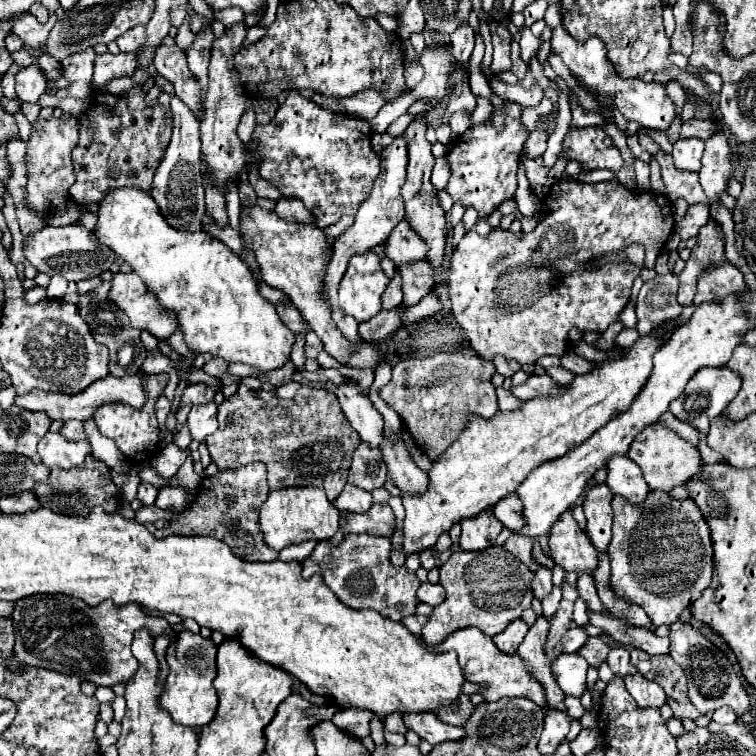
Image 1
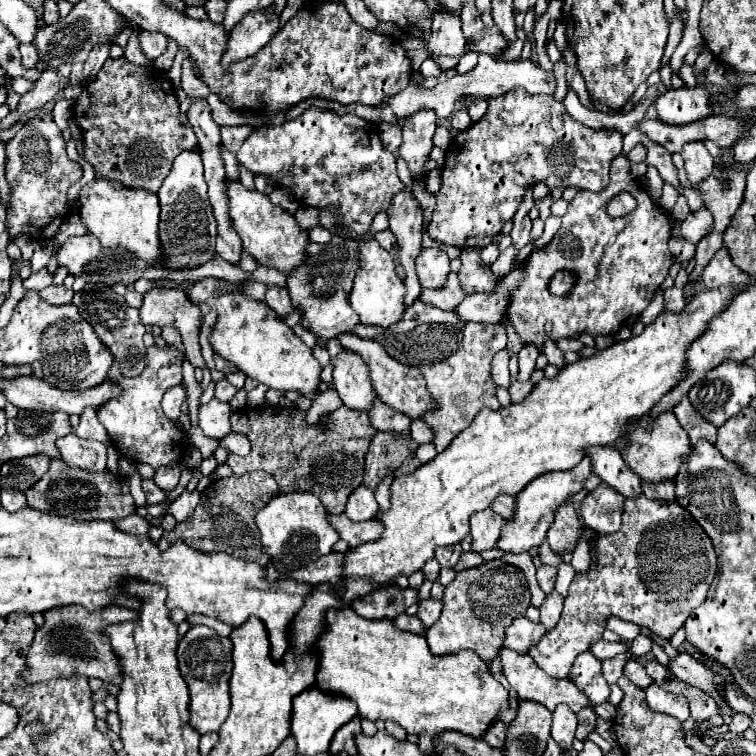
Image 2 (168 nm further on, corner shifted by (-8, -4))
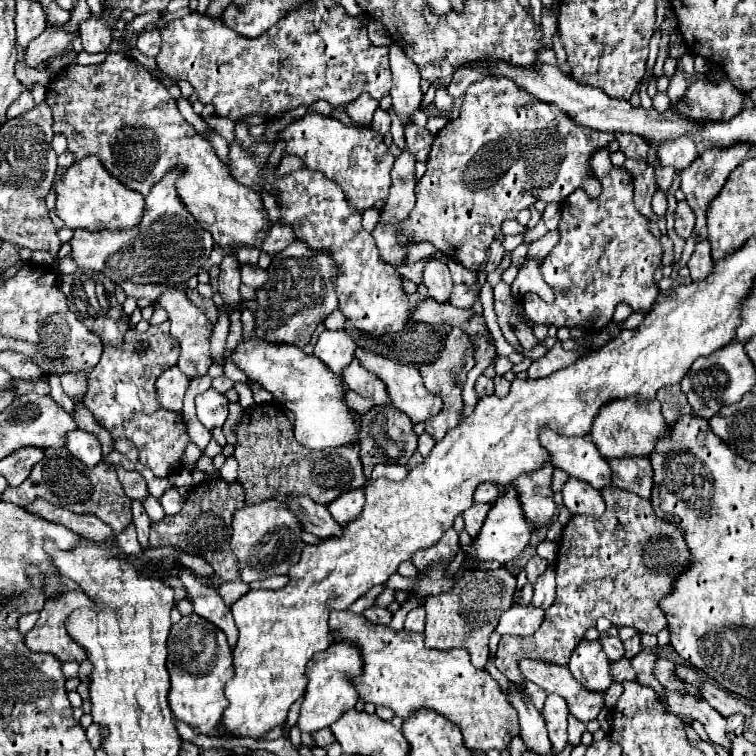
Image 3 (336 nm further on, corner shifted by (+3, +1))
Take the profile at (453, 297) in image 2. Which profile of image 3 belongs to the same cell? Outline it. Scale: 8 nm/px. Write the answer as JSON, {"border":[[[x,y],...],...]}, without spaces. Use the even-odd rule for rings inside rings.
{"border":[[[484,270],[478,272],[478,281],[471,288],[460,284],[454,285],[452,288],[452,299],[450,299],[450,305],[454,307],[462,307],[462,309],[470,309],[474,305],[474,301],[478,299],[480,295],[482,284],[487,278],[487,273]]]}

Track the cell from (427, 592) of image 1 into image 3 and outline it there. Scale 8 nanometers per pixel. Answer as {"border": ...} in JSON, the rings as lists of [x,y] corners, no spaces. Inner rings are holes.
{"border":[[[420,605],[420,607],[416,607],[416,609],[412,609],[410,613],[408,613],[408,617],[406,617],[406,623],[404,623],[404,629],[406,631],[414,631],[414,633],[422,633],[424,631],[424,607]]]}

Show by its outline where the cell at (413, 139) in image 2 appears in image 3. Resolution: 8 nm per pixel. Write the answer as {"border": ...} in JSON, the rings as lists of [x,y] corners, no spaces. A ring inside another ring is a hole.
{"border":[[[390,45],[390,67],[392,67],[392,107],[400,121],[408,125],[408,117],[420,107],[422,91],[420,91],[420,71],[408,59],[400,45]]]}

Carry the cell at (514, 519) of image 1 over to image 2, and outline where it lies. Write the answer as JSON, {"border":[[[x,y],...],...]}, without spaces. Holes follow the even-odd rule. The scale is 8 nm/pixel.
{"border":[[[499,496],[499,500],[495,500],[491,510],[497,512],[499,516],[503,516],[505,520],[509,520],[515,514],[515,498],[513,496]]]}

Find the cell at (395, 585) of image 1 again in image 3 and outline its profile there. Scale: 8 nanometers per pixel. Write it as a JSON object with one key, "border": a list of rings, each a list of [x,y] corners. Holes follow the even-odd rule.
{"border":[[[278,575],[278,577],[268,577],[268,579],[262,579],[262,581],[254,581],[254,583],[250,583],[250,589],[280,589],[286,583],[288,583],[288,577]]]}

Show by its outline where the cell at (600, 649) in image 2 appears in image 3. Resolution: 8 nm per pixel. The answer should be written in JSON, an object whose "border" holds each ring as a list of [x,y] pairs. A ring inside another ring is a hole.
{"border":[[[604,637],[604,639],[600,639],[600,643],[602,643],[604,653],[608,655],[610,661],[618,661],[624,657],[624,645],[618,637]]]}

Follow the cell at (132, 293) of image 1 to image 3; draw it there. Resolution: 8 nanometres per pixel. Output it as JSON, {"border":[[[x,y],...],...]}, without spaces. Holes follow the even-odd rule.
{"border":[[[172,289],[166,291],[154,307],[164,307],[170,315],[170,325],[172,325],[172,335],[180,341],[180,359],[178,359],[178,369],[188,375],[188,377],[202,377],[208,373],[208,367],[212,365],[212,353],[210,353],[210,335],[214,329],[214,323],[186,297],[182,289]]]}

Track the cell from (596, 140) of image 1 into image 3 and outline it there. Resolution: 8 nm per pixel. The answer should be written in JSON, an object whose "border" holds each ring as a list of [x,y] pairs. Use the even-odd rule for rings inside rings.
{"border":[[[486,77],[476,81],[464,93],[460,117],[448,121],[448,125],[434,137],[426,161],[428,169],[414,189],[416,205],[410,217],[400,223],[378,223],[374,227],[372,237],[376,239],[378,251],[386,263],[394,267],[402,265],[408,251],[398,241],[398,235],[404,235],[408,243],[428,241],[468,271],[480,271],[480,265],[488,259],[486,251],[490,243],[502,233],[502,221],[516,219],[522,209],[534,205],[534,197],[544,203],[564,203],[564,199],[578,187],[586,189],[592,197],[596,197],[596,193],[600,195],[600,183],[588,175],[588,159],[596,149],[606,147],[610,141],[614,141],[612,133],[588,131],[588,127],[576,125],[564,111],[536,99],[508,77]]]}

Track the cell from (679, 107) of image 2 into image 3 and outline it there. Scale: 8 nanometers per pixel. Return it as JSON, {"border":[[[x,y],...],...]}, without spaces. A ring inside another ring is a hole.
{"border":[[[726,75],[720,77],[720,83],[700,77],[688,87],[684,101],[672,105],[672,111],[696,121],[728,121],[744,109],[744,99],[746,95]]]}

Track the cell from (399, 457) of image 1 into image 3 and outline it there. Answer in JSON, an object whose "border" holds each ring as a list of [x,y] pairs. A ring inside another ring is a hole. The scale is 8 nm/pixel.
{"border":[[[356,357],[342,371],[342,377],[344,377],[344,383],[348,385],[350,391],[370,399],[374,405],[388,403],[388,393],[386,393],[384,383],[380,379],[376,379],[376,375],[372,375],[370,371],[366,371]]]}

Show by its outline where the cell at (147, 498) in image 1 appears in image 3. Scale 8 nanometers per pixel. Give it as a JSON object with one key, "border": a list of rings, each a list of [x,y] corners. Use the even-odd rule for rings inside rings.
{"border":[[[118,469],[118,479],[126,491],[126,495],[130,499],[138,499],[138,501],[144,501],[148,497],[148,489],[146,489],[146,483],[144,483],[144,477],[138,473],[138,471],[126,471],[126,469]]]}

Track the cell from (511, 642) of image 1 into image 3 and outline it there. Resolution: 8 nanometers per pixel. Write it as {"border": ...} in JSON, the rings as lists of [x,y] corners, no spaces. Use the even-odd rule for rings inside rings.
{"border":[[[514,603],[504,615],[500,617],[500,623],[496,631],[500,635],[532,635],[544,621],[544,611],[540,607],[534,607],[532,603],[522,605]]]}

